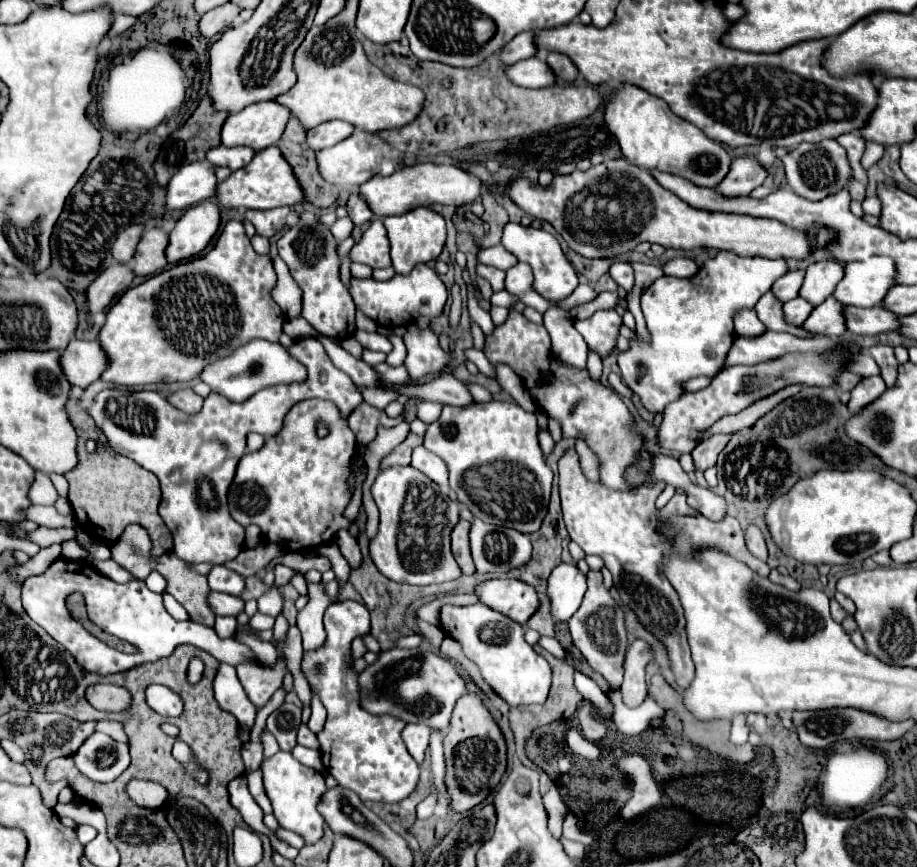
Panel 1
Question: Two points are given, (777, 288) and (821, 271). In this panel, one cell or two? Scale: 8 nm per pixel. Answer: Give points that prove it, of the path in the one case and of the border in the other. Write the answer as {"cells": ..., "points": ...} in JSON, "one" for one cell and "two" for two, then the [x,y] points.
{"cells":"two","points":[[799,295],[802,282],[804,281],[804,270]]}

